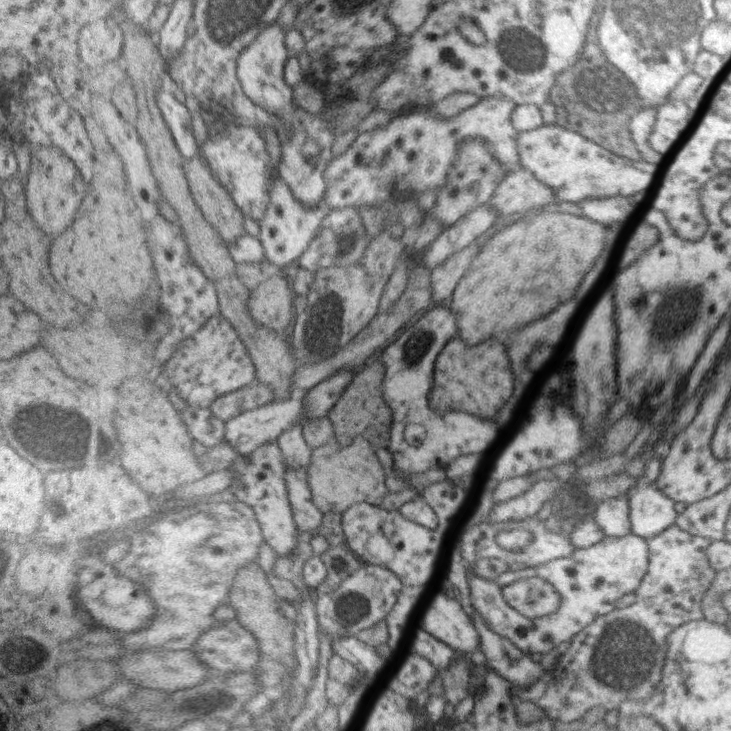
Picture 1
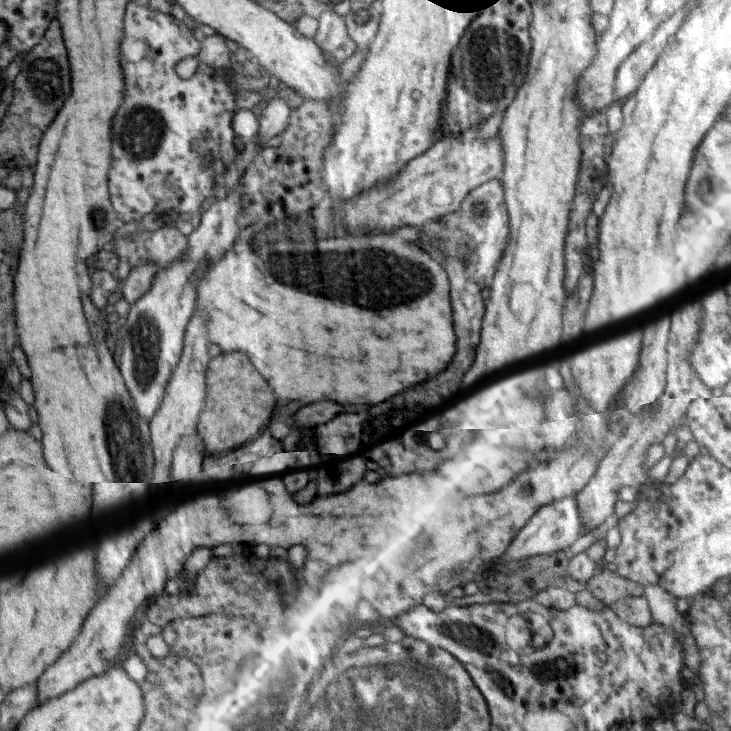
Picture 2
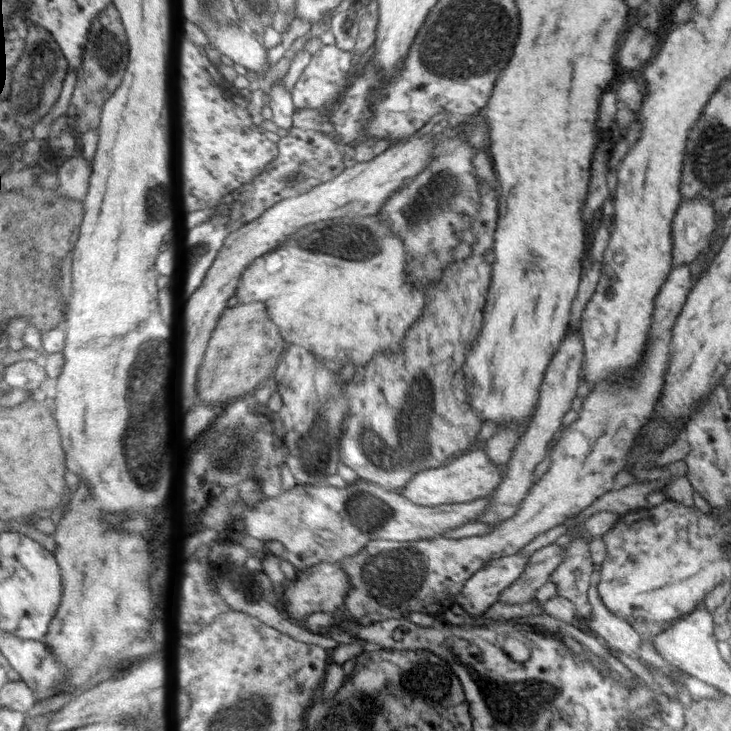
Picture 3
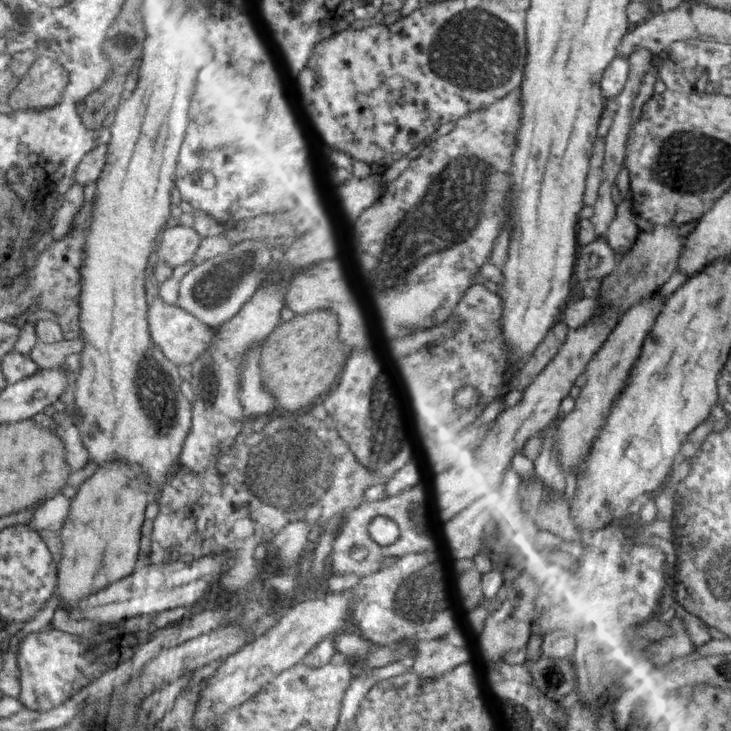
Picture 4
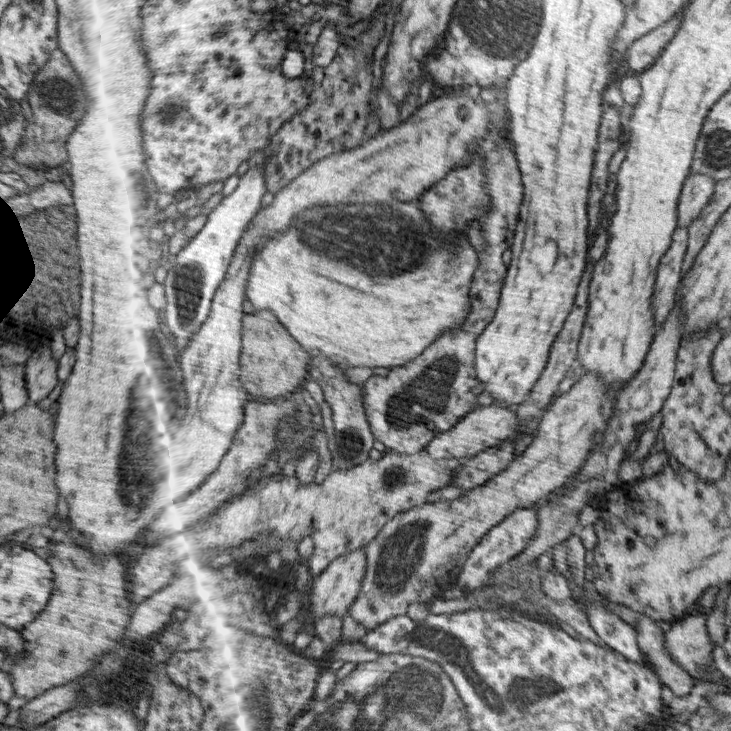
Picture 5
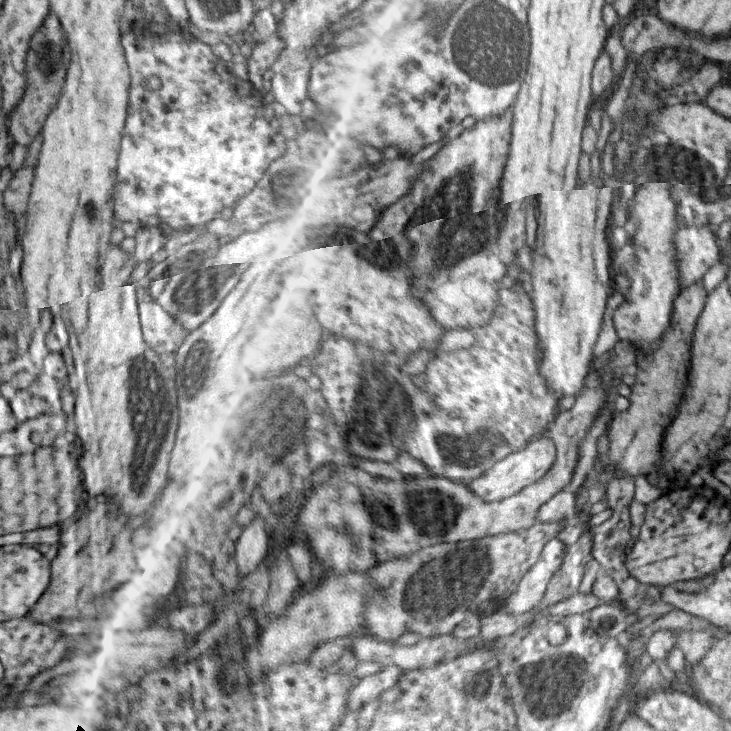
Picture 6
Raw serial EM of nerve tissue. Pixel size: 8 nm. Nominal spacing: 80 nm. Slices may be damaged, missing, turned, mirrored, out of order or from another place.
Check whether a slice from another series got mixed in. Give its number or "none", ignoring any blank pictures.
1

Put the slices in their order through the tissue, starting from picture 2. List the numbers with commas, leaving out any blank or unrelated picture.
2, 5, 3, 6, 4

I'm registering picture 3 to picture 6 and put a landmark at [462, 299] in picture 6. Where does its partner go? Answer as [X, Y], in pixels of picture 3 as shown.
[428, 274]

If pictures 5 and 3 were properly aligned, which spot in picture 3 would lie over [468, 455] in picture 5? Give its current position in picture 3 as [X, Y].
[460, 499]

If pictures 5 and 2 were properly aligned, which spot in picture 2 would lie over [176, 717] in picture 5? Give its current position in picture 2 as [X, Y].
[171, 693]

